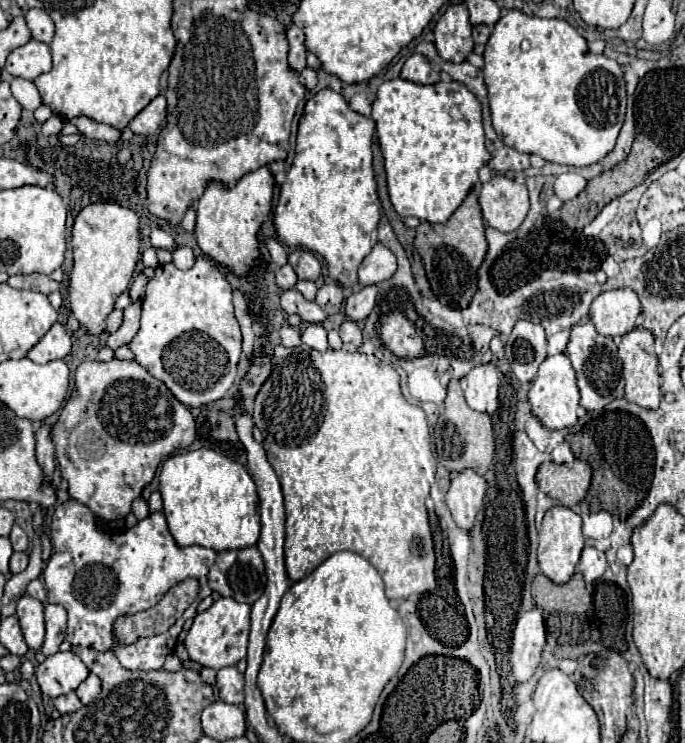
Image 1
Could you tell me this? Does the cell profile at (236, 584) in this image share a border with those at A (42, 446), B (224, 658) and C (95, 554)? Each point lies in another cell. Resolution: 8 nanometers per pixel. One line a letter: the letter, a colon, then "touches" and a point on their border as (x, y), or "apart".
A: apart
B: touches (241, 602)
C: touches (213, 564)

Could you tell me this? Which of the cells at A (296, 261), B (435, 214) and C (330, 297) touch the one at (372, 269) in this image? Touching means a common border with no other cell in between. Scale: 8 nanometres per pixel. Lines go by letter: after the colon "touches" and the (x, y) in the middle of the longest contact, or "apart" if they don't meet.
A: apart
B: apart
C: apart

